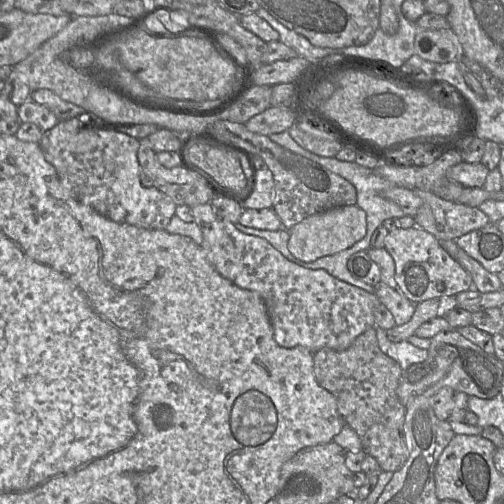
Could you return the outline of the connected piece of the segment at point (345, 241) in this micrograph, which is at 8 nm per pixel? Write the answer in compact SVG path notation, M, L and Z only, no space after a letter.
M355 205L335 207L311 215L289 230L288 250L297 259L313 262L351 247L361 240L367 231L366 213Z

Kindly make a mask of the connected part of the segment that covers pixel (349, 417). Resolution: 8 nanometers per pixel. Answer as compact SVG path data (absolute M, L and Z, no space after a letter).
M375 327L360 334L345 350L322 348L316 351L313 363L317 383L334 396L339 414L346 425L357 433L365 453L377 460L382 471L396 472L401 469L410 455L405 406L397 396L403 370L380 350Z

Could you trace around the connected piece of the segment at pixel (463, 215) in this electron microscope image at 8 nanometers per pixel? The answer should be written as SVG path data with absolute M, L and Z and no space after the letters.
M413 191L422 201L414 216L415 225L439 241L456 240L490 223L488 216L478 207L457 204L429 191Z

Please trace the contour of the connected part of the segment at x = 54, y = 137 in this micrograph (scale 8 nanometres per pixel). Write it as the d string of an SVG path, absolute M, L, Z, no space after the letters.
M79 117L58 122L43 132L40 148L46 161L54 166L64 189L77 201L91 207L104 217L144 229L165 230L175 214L177 205L165 193L154 187L145 187L141 182L137 158L140 141L118 132L116 125L92 125L80 128Z

